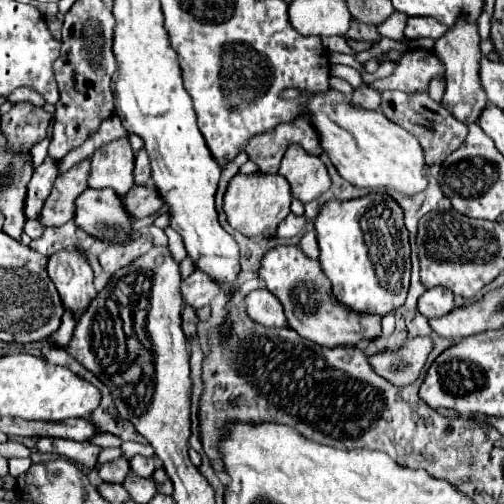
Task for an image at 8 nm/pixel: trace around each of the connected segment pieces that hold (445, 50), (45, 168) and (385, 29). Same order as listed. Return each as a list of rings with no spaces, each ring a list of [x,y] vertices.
[[[458,21],[456,27],[448,29],[446,35],[442,35],[436,41],[436,49],[434,53],[438,55],[438,59],[444,63],[446,91],[442,97],[442,107],[446,107],[456,119],[462,119],[462,123],[470,125],[478,121],[478,115],[482,115],[484,107],[488,105],[486,93],[480,87],[478,81],[478,63],[480,63],[480,35],[478,35],[478,27],[470,25],[466,21]]]
[[[48,155],[44,159],[44,163],[40,167],[36,167],[30,183],[28,183],[28,195],[26,195],[26,203],[24,203],[24,213],[28,219],[36,219],[38,211],[42,209],[42,203],[46,201],[46,197],[52,191],[52,185],[58,177],[58,163],[54,163]]]
[[[394,11],[394,15],[390,19],[386,19],[378,31],[382,37],[390,37],[394,41],[402,41],[404,39],[404,23],[406,23],[406,17],[398,11]]]

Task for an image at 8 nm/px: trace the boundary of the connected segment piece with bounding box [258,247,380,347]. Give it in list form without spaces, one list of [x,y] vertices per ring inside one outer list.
[[[274,247],[262,257],[258,277],[266,283],[266,289],[274,293],[284,305],[288,325],[304,339],[310,339],[322,347],[358,345],[380,335],[380,317],[352,313],[332,297],[330,281],[320,269],[320,263],[308,259],[300,247]]]

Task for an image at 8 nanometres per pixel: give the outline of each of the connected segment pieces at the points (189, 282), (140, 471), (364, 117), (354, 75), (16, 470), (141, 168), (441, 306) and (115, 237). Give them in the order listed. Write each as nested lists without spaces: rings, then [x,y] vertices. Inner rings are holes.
[[[194,271],[188,279],[182,281],[180,291],[182,291],[184,305],[200,309],[200,307],[208,305],[222,291],[222,287],[218,283],[214,283],[206,273]]]
[[[134,455],[130,459],[130,469],[132,469],[132,473],[136,473],[140,477],[152,477],[156,465],[154,465],[154,459],[146,459],[142,455]]]
[[[330,89],[326,95],[310,99],[308,113],[320,135],[320,143],[332,165],[348,183],[372,193],[398,191],[408,197],[422,193],[428,187],[424,175],[424,153],[414,135],[390,123],[380,111],[364,111],[352,107],[340,91]]]
[[[345,65],[333,66],[330,75],[347,80],[353,88],[356,88],[363,83],[360,73],[356,69]]]
[[[10,459],[10,471],[8,473],[12,477],[18,477],[18,475],[26,473],[30,469],[30,465],[32,465],[30,459]]]
[[[142,149],[136,155],[136,165],[134,165],[134,183],[142,183],[142,185],[150,185],[150,163],[148,163],[148,155]]]
[[[434,287],[428,289],[420,299],[418,299],[418,311],[426,311],[422,313],[424,317],[442,317],[448,311],[452,311],[456,307],[454,303],[454,293],[446,287]],[[434,311],[434,313],[432,313]]]
[[[86,189],[76,199],[76,225],[108,243],[126,243],[132,221],[112,189]]]

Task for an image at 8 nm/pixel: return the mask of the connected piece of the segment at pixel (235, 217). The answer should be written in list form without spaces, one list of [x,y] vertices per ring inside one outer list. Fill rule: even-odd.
[[[238,173],[228,183],[228,189],[224,195],[224,213],[228,217],[228,223],[246,237],[258,237],[258,235],[274,237],[274,231],[278,229],[280,221],[284,221],[290,213],[290,203],[292,203],[290,185],[282,175]]]

